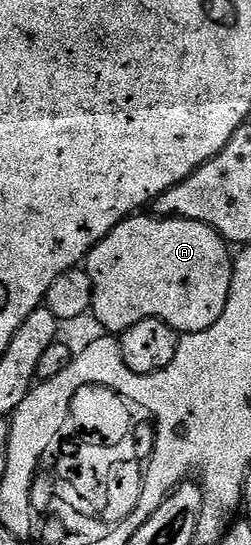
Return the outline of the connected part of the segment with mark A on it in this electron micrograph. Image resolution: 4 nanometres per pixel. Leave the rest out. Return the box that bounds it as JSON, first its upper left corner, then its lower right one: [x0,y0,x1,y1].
[85,216,233,336]

